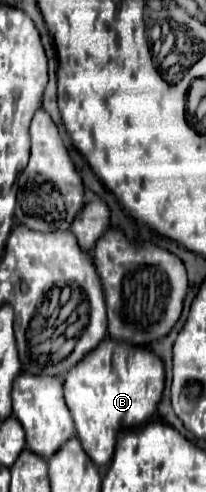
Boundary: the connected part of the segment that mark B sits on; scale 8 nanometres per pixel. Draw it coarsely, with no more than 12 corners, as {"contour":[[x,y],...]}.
{"contour":[[104,338],[64,378],[96,466],[154,416],[164,362]]}

